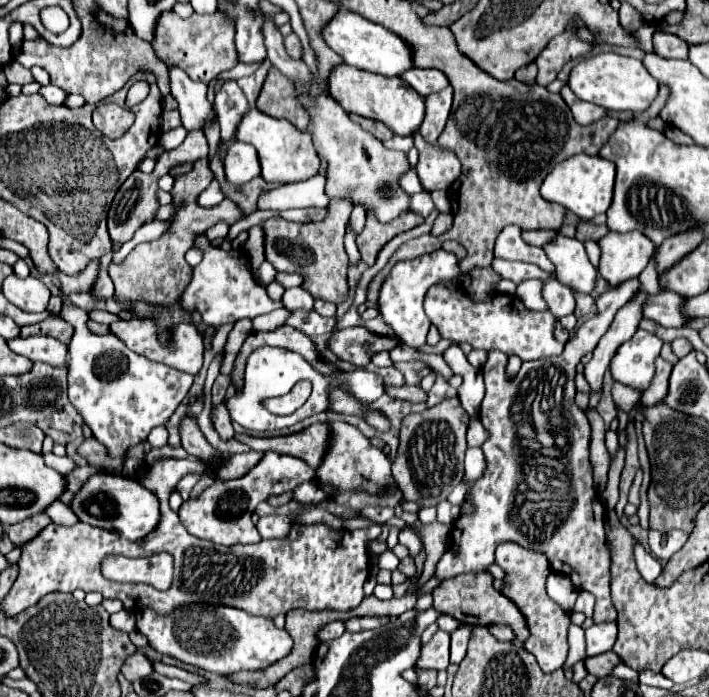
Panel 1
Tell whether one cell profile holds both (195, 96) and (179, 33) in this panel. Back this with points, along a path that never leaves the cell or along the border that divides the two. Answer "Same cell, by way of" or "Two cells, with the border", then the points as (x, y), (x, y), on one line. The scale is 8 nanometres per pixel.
Two cells, with the border (169, 66), (174, 66), (183, 69), (187, 73), (187, 76), (191, 78), (191, 80), (194, 80), (195, 82), (202, 82), (208, 84)

